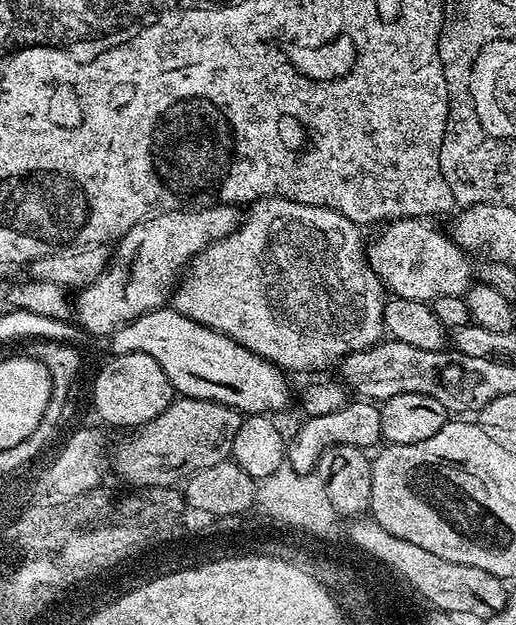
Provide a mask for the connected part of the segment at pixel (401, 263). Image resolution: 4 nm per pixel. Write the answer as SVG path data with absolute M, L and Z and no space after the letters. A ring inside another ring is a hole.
M402 217L387 223L380 236L367 247L370 268L381 278L387 291L397 299L432 302L440 297L463 297L469 288L470 270L465 251L447 234L432 228L419 217Z

